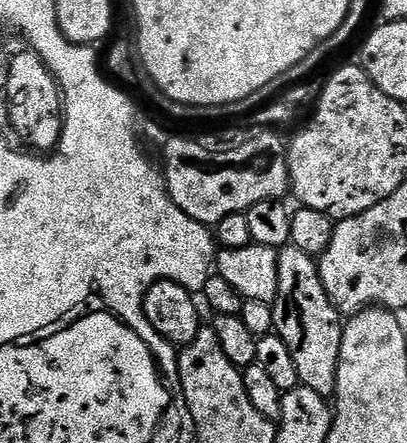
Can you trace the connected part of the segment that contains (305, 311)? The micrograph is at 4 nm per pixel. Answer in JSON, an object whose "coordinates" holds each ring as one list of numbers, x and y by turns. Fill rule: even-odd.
{"coordinates":[[287,244,276,254,278,259,278,296,272,305,275,336,286,343,290,356,298,371,302,385,318,395,331,398,336,392,338,363,342,351,344,321,342,314,326,295,326,287,320,278,320,267,317,258,298,251,298,247]]}

